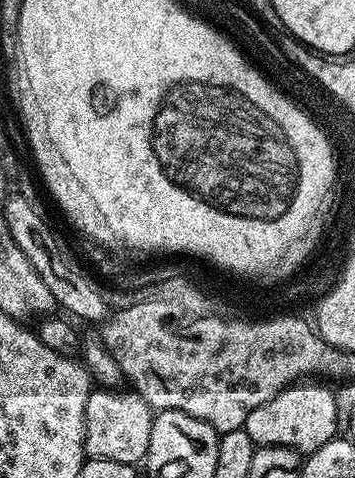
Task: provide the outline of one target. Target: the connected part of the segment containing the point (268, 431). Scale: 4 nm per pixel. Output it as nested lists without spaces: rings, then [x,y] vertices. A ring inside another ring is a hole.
[[[298,382],[290,384],[275,398],[263,402],[247,414],[244,430],[254,445],[266,448],[293,448],[302,454],[313,452],[338,435],[336,391],[321,384]]]

